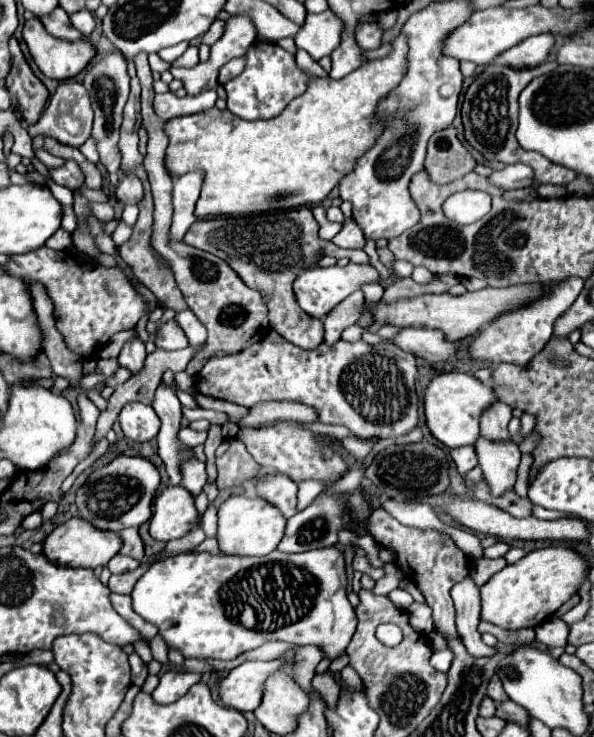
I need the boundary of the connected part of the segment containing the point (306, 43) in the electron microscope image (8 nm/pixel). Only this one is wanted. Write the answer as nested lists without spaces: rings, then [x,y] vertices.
[[[325,10],[321,14],[307,14],[305,24],[295,36],[295,44],[297,48],[309,52],[313,60],[321,60],[339,46],[341,30],[343,22],[331,10]]]

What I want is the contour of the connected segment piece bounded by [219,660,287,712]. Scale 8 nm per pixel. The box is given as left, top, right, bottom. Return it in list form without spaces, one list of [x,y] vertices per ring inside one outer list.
[[[251,660],[243,662],[241,666],[233,668],[227,678],[219,684],[221,700],[239,710],[239,712],[253,712],[263,698],[263,684],[271,672],[277,672],[285,666],[285,660]]]

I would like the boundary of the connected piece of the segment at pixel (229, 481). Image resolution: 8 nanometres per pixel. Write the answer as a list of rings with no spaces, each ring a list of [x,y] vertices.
[[[231,440],[229,450],[217,458],[217,488],[237,488],[247,480],[257,478],[257,474],[261,472],[261,466],[253,460],[253,456],[245,450],[243,442]]]

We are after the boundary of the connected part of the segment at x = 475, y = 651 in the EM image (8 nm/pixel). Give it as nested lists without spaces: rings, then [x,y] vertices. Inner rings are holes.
[[[467,576],[459,584],[453,586],[451,598],[457,608],[457,632],[471,656],[491,656],[497,650],[483,644],[481,634],[477,632],[479,612],[481,612],[481,596],[475,582]]]

